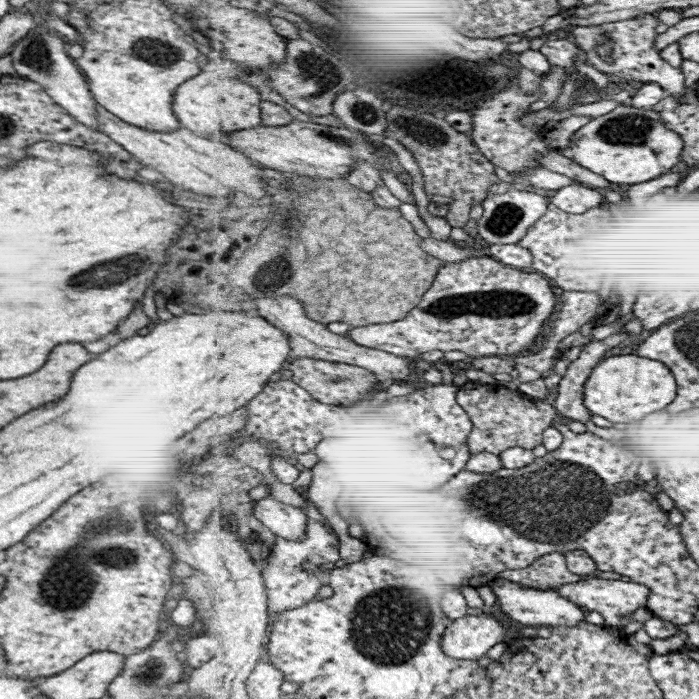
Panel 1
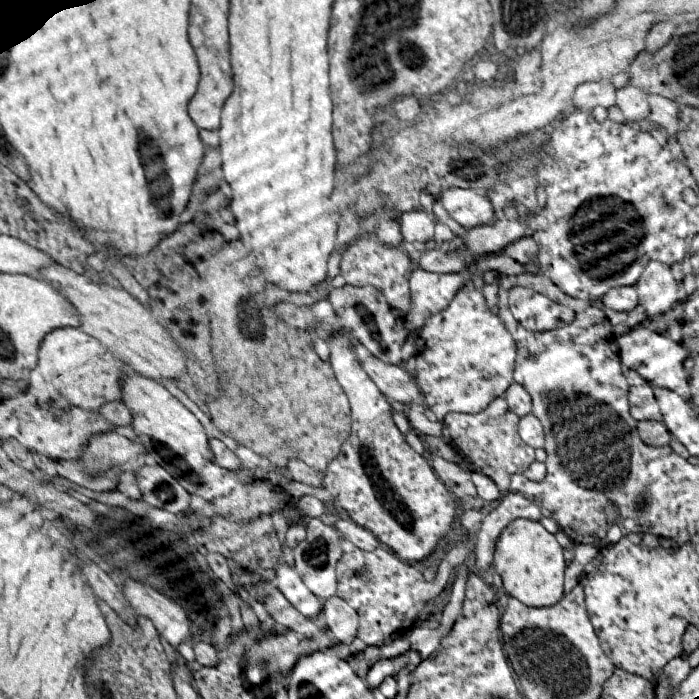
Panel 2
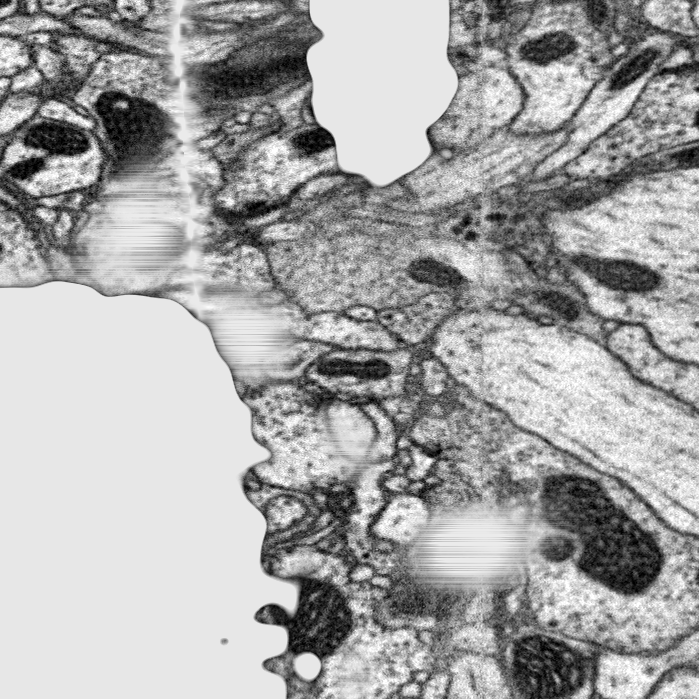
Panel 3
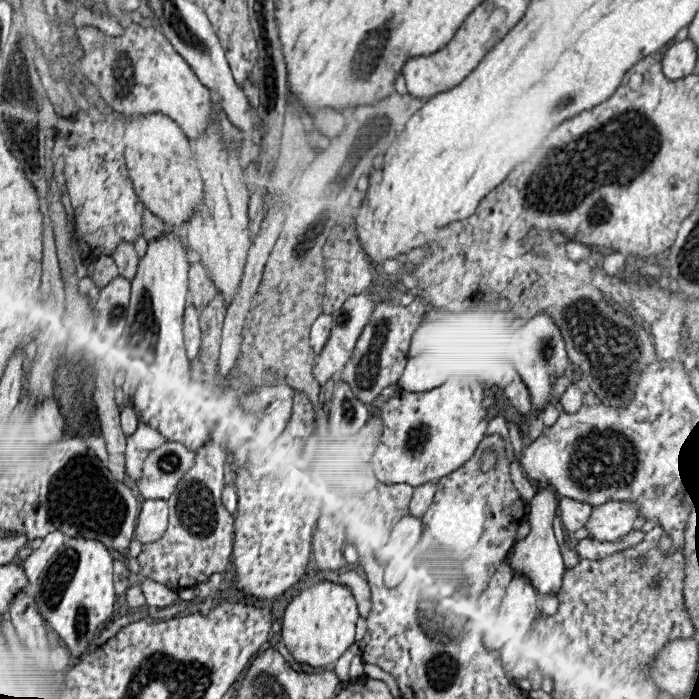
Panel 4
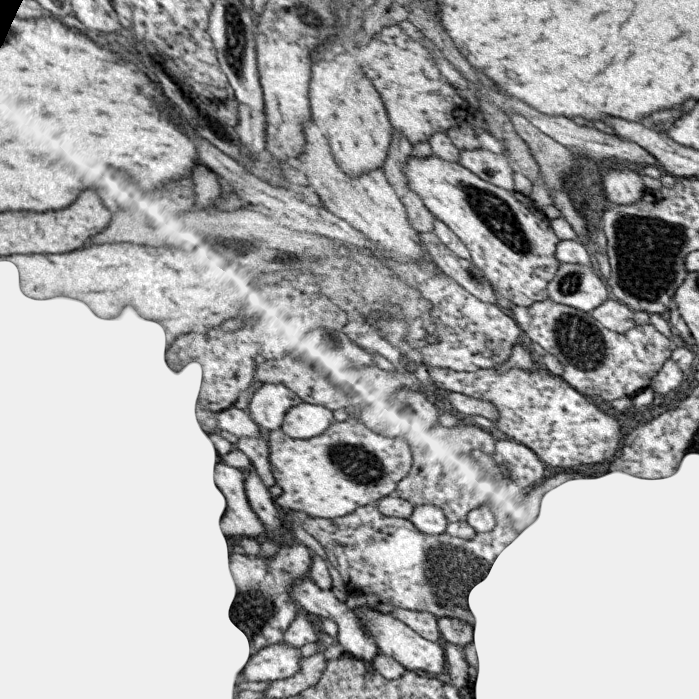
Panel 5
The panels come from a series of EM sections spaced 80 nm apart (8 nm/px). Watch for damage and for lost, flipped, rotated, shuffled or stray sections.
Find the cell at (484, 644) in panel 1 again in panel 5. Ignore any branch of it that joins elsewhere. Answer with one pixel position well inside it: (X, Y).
(276, 663)

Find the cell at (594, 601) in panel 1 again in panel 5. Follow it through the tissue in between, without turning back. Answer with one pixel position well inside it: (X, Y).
(396, 640)

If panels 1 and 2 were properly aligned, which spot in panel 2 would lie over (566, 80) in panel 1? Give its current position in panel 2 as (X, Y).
(237, 677)

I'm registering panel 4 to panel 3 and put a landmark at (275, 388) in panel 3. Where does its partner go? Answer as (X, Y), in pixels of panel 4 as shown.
(369, 431)

